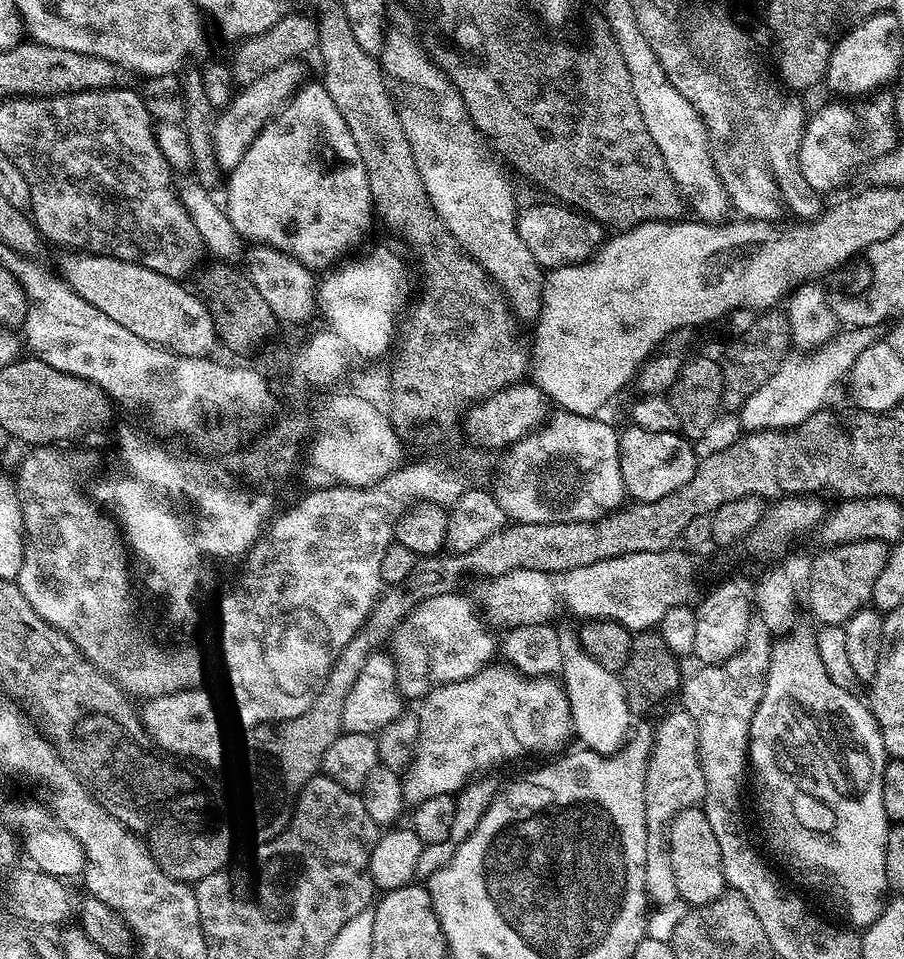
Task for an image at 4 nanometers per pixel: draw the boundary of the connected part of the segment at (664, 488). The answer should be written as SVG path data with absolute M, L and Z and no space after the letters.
M628 426L625 432L619 433L619 437L624 490L633 501L645 504L666 498L666 494L673 493L694 478L698 455L692 449L695 448L693 441L679 431L655 432Z

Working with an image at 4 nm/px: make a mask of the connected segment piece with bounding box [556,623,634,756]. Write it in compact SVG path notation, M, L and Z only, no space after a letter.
M564 624L556 628L561 651L562 687L568 694L572 711L572 727L575 739L603 756L614 756L625 747L628 727L632 724L634 713L624 693L624 681L617 673L606 670L580 644L577 625Z

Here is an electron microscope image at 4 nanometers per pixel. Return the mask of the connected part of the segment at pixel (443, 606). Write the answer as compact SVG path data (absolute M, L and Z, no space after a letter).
M460 595L437 596L415 605L403 619L404 625L397 632L395 629L394 658L400 667L398 678L405 697L423 698L433 688L470 678L493 663L496 640L476 613L471 598Z

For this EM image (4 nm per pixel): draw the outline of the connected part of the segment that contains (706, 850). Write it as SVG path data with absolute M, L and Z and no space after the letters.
M703 807L687 808L677 814L668 827L668 848L674 866L674 878L678 878L680 900L688 906L708 904L726 891L722 868L722 850L714 829L706 818Z

